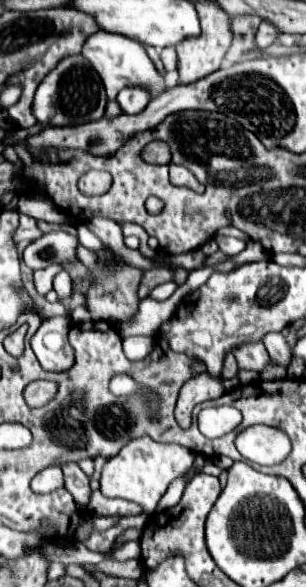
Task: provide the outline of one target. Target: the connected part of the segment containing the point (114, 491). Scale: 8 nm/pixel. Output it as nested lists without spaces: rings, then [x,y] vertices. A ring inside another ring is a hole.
[[[149,436],[131,440],[121,452],[107,460],[103,474],[101,474],[101,492],[109,498],[125,498],[143,508],[143,514],[153,514],[157,510],[159,500],[163,498],[167,486],[173,478],[187,472],[193,464],[195,456],[191,450],[179,444],[159,444]],[[147,450],[147,452],[143,452]],[[145,454],[145,456],[143,456]],[[169,476],[169,478],[167,478]]]

